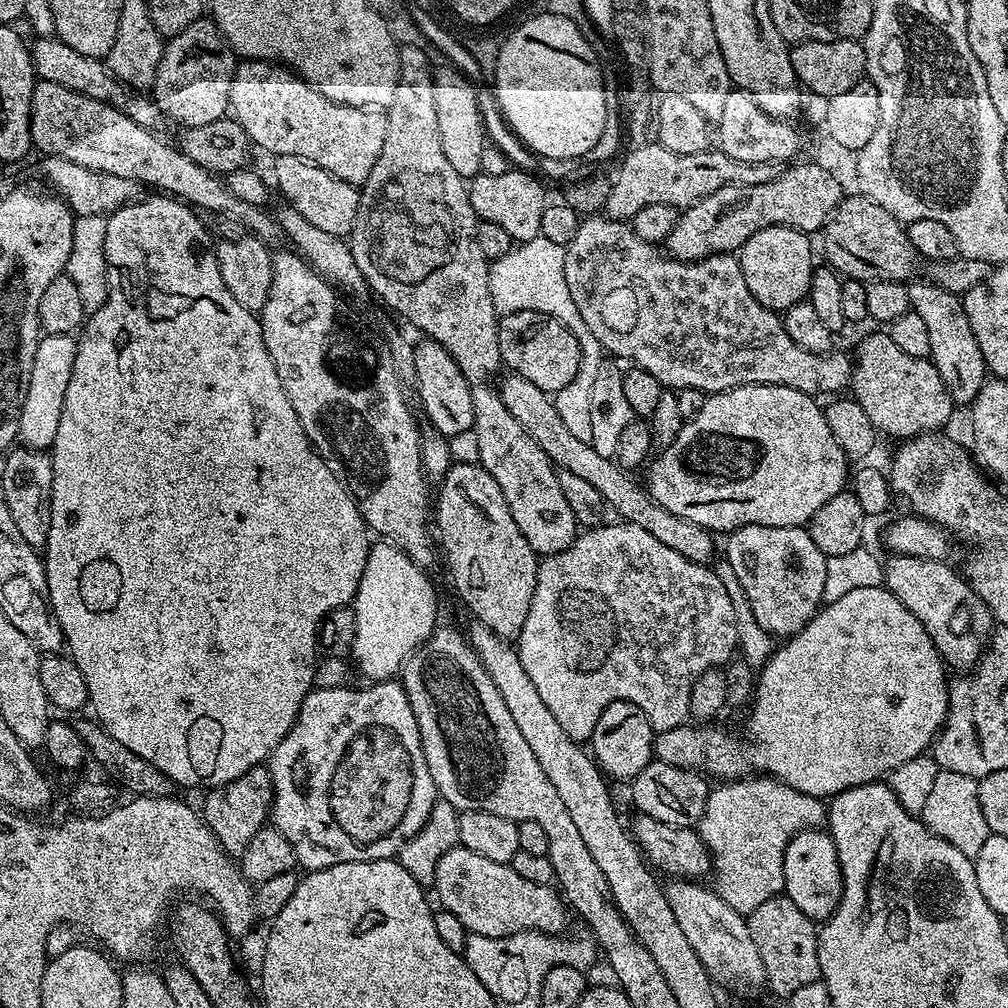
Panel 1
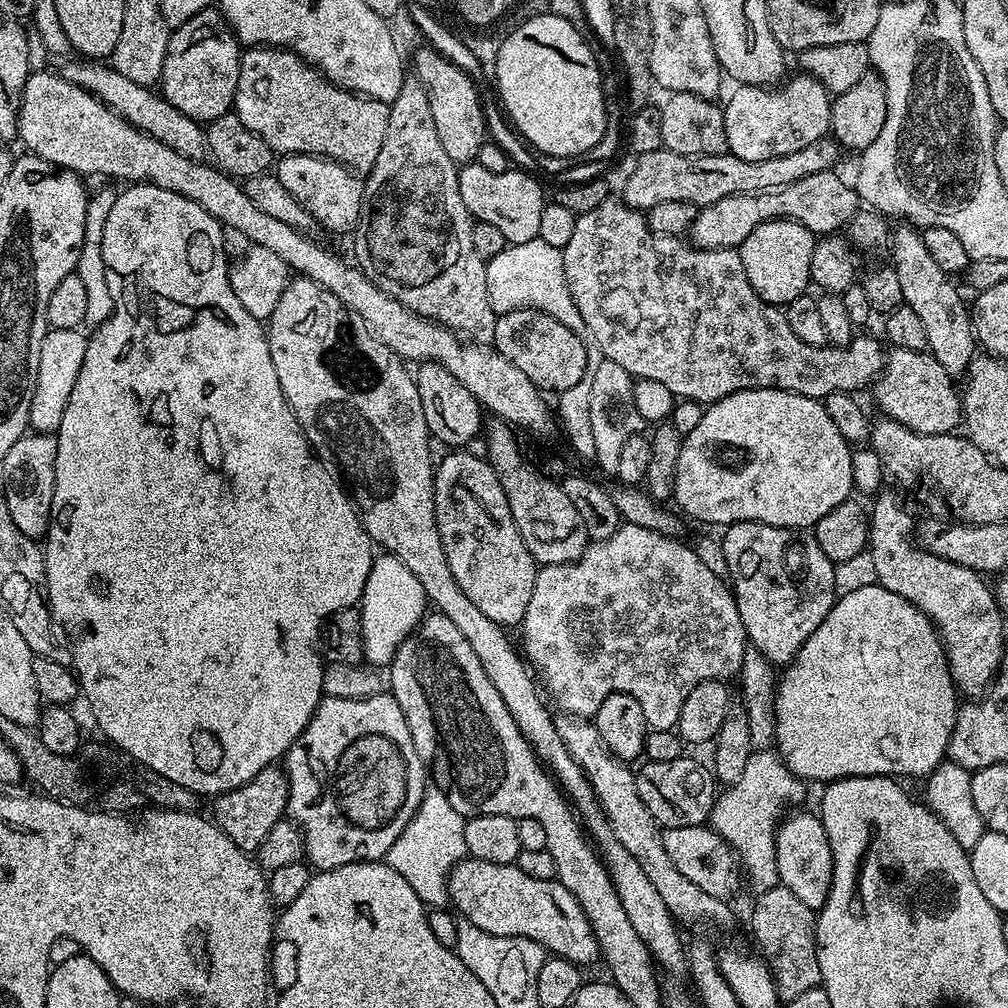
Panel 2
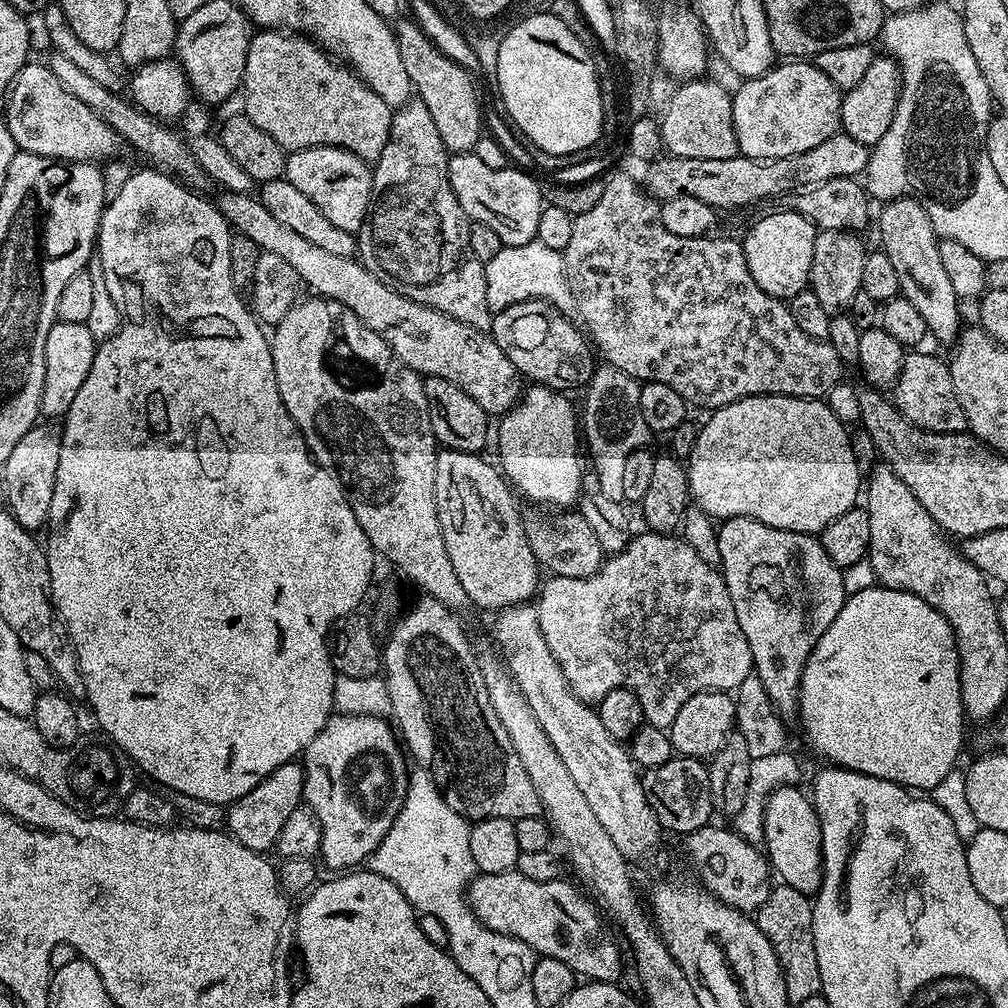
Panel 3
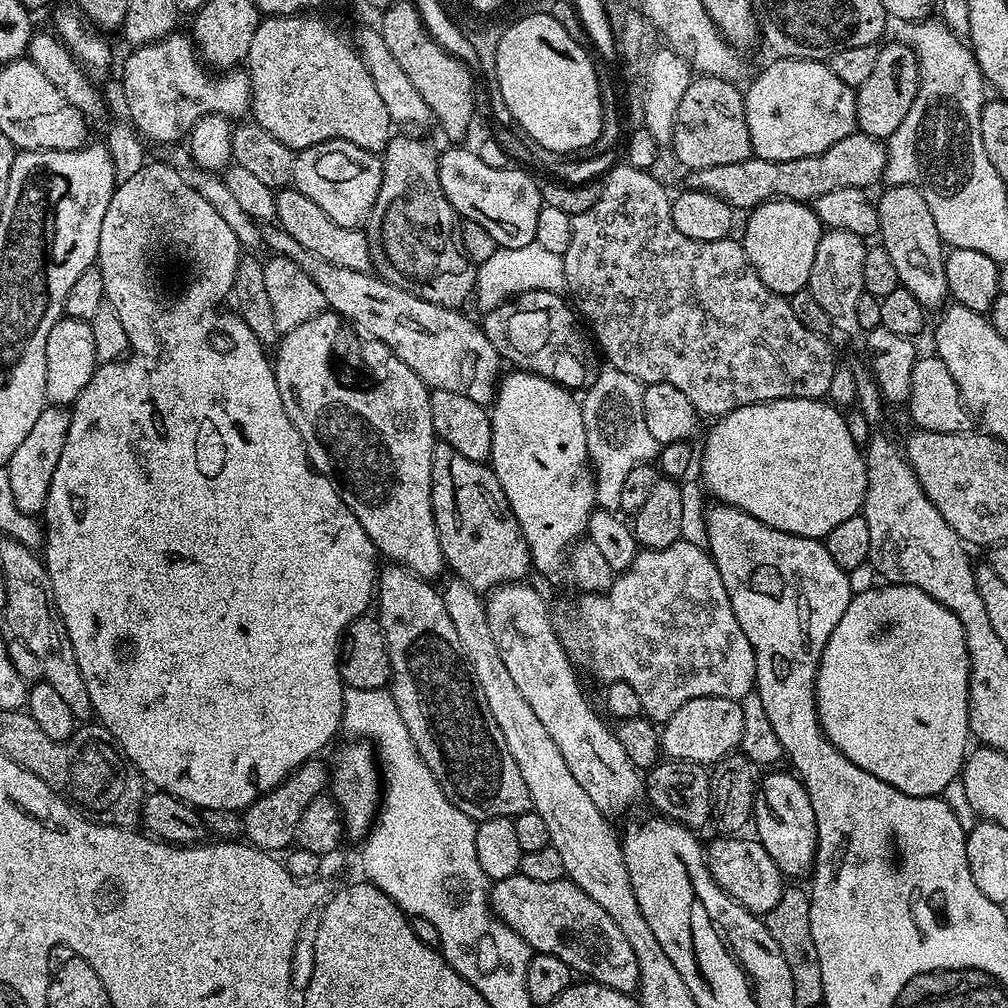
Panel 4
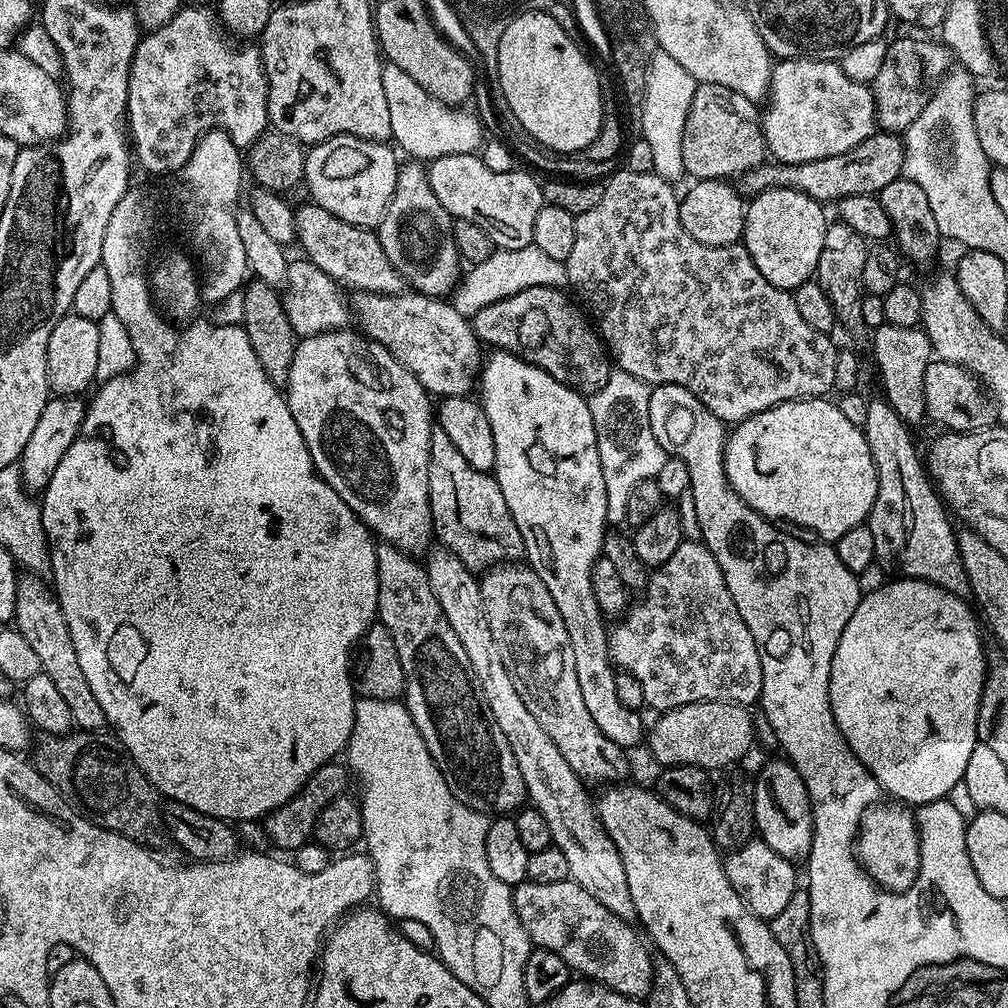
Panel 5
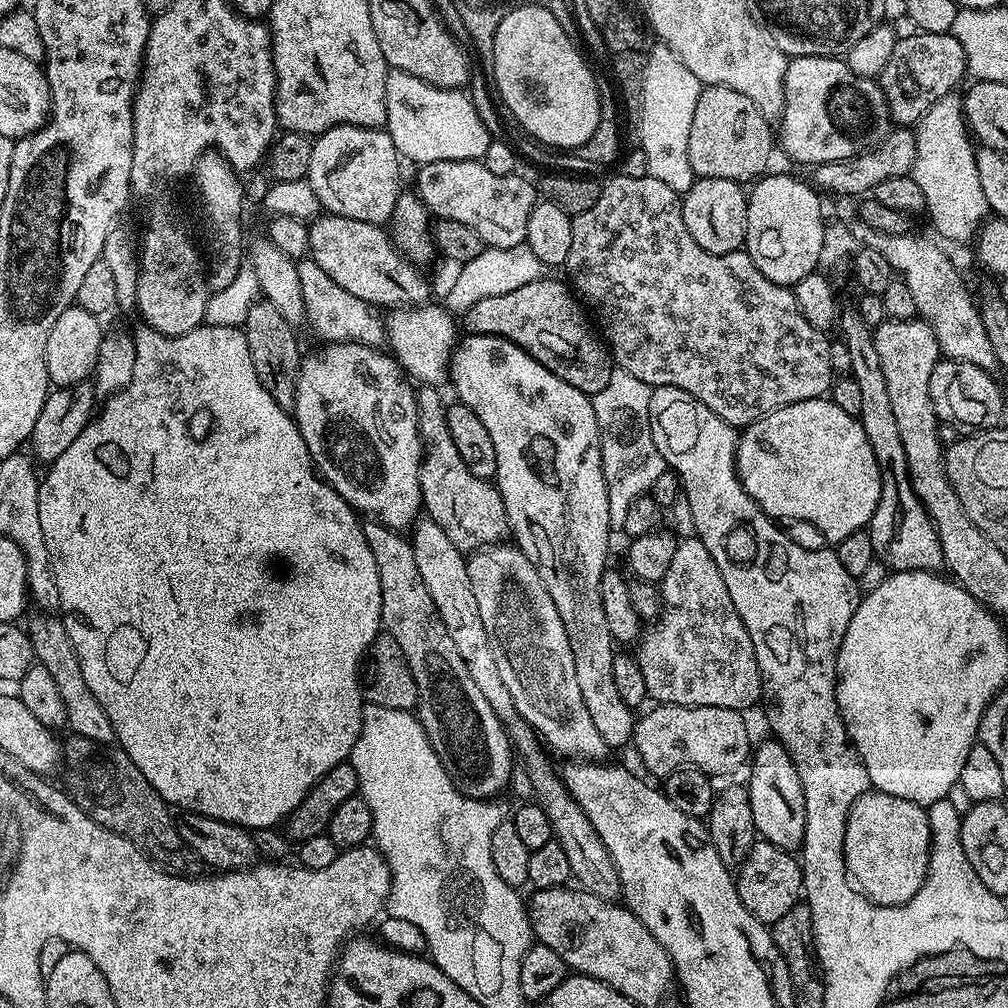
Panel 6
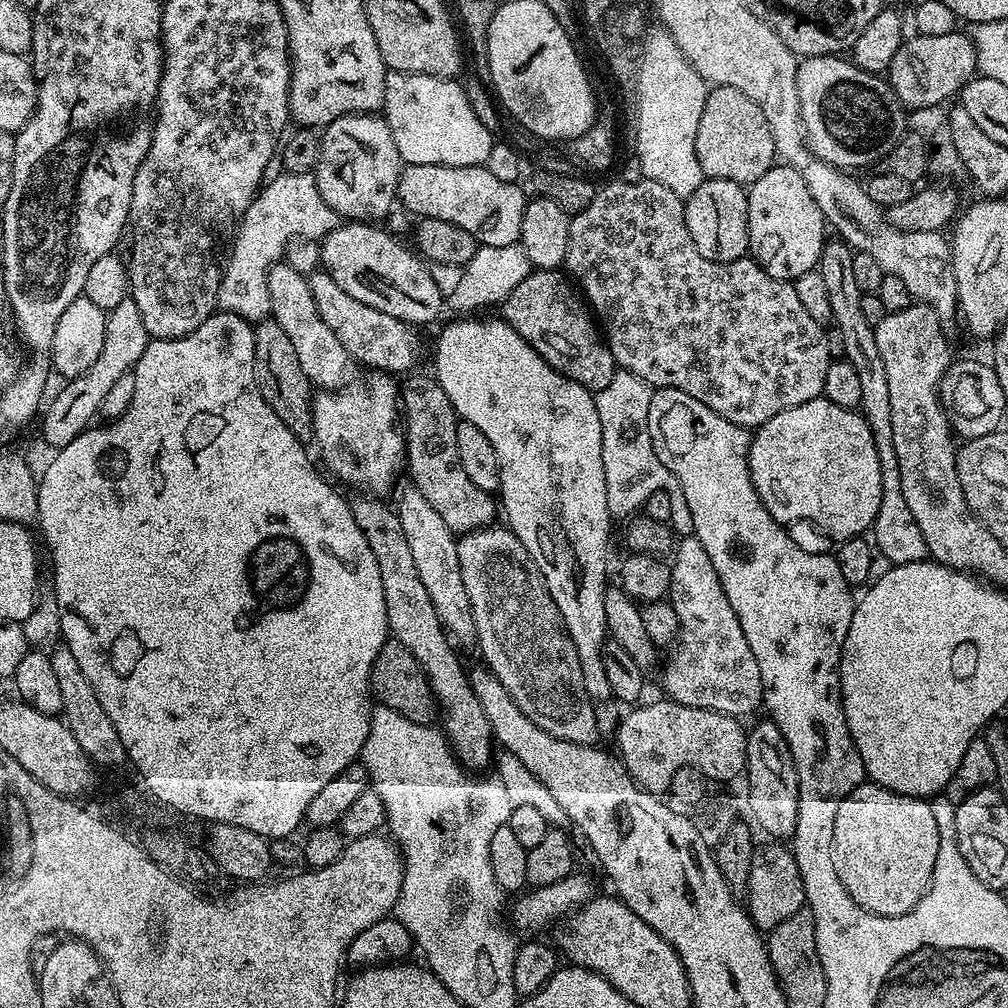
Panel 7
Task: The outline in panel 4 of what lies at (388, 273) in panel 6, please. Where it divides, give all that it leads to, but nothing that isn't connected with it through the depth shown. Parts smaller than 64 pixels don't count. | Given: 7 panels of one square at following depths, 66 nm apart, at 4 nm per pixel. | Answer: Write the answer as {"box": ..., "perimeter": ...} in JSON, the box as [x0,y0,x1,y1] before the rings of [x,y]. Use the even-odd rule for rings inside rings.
{"box":[276,186,373,271],"perimeter":[[[294,186],[279,189],[276,192],[276,217],[279,227],[286,229],[290,238],[318,258],[326,262],[334,262],[334,266],[346,266],[346,270],[369,271],[373,267],[367,235],[361,229],[350,226],[338,226],[334,218],[330,218],[306,194],[302,194]]]}

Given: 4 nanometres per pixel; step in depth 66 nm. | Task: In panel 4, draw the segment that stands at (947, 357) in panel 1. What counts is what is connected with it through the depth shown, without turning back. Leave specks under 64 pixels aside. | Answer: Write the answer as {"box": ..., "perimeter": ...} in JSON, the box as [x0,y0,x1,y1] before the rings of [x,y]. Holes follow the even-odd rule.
{"box":[876,184,949,310],"perimeter":[[[895,184],[885,189],[876,200],[881,247],[893,259],[901,287],[913,294],[926,310],[939,309],[949,297],[944,260],[946,248],[930,213],[930,206],[916,187]]]}

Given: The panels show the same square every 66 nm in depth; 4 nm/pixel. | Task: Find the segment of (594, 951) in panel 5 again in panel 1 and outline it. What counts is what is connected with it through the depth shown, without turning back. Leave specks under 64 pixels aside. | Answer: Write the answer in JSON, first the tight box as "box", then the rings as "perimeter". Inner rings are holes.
{"box":[430,846,570,938],"perimeter":[[[453,846],[443,852],[434,861],[430,880],[436,883],[439,907],[454,914],[471,935],[502,938],[533,930],[560,934],[567,929],[564,927],[568,924],[570,912],[555,887],[529,882],[527,878],[514,874],[511,864],[490,862],[490,858],[482,858],[482,854],[474,854],[469,848]]]}

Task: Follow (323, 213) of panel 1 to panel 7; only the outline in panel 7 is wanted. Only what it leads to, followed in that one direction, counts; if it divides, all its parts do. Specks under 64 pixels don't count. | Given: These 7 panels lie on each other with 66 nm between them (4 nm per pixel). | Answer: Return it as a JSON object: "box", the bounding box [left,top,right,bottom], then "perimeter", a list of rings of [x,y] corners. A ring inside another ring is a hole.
{"box":[314,114,402,222],"perimeter":[[[353,114],[343,116],[327,125],[320,136],[320,153],[314,169],[318,193],[326,206],[336,212],[337,217],[348,222],[380,222],[380,219],[397,203],[396,187],[400,181],[402,161],[398,146],[394,146],[388,121],[380,114]]]}

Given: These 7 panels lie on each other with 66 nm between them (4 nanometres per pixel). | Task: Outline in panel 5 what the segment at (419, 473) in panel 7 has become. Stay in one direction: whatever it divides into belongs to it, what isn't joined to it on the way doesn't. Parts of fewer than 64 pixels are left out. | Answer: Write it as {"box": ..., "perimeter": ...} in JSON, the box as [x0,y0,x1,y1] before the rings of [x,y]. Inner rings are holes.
{"box":[428,426,524,574],"perimeter":[[[438,426],[433,427],[430,438],[428,497],[435,539],[441,540],[444,543],[441,545],[473,572],[480,574],[524,556],[522,534],[518,534],[518,526],[514,526],[495,475],[474,470]]]}

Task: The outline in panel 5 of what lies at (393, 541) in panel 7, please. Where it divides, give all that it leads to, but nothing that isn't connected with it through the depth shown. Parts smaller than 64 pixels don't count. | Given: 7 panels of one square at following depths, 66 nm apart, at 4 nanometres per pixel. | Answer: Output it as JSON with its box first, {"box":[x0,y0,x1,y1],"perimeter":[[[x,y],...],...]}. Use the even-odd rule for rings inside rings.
{"box":[375,542,528,814],"perimeter":[[[380,542],[376,545],[375,569],[378,574],[376,614],[379,623],[384,624],[386,630],[390,630],[390,638],[394,638],[394,647],[398,649],[398,662],[402,662],[402,703],[410,718],[414,718],[414,726],[418,726],[418,734],[422,734],[422,742],[426,742],[430,758],[434,758],[442,778],[446,778],[446,786],[450,786],[458,802],[470,806],[475,812],[512,814],[525,807],[528,791],[526,782],[522,782],[522,770],[518,770],[514,750],[510,750],[506,734],[498,730],[498,722],[494,722],[494,714],[490,714],[490,706],[472,674],[470,658],[466,658],[462,642],[458,642],[454,630],[450,630],[450,622],[446,622],[446,614],[442,614],[438,598],[434,598],[434,590],[430,590],[427,567],[401,548]]]}

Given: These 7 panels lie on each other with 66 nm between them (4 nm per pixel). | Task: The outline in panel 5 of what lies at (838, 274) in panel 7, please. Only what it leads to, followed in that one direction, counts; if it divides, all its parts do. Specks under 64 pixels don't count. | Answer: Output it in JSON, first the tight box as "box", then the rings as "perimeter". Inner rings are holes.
{"box":[862,399,968,597],"perimeter":[[[879,399],[867,401],[866,422],[862,426],[878,474],[878,494],[866,521],[870,534],[874,536],[878,564],[889,573],[899,574],[910,580],[925,580],[963,597],[968,592],[968,579],[962,566],[957,533],[952,533],[953,521],[922,463],[921,453],[920,456],[916,453],[916,446],[908,434],[909,425],[892,409],[887,399]]]}

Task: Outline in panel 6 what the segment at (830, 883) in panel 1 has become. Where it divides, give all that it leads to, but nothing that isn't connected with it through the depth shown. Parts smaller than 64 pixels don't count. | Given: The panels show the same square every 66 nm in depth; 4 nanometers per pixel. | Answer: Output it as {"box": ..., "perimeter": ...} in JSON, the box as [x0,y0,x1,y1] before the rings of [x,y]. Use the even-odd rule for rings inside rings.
{"box":[746,738,806,850],"perimeter":[[[775,738],[767,739],[757,748],[755,745],[756,765],[754,760],[751,765],[752,777],[746,781],[750,810],[754,814],[754,826],[759,839],[768,840],[774,846],[785,850],[796,850],[803,845],[806,834],[806,798],[802,794],[802,782],[784,745]]]}

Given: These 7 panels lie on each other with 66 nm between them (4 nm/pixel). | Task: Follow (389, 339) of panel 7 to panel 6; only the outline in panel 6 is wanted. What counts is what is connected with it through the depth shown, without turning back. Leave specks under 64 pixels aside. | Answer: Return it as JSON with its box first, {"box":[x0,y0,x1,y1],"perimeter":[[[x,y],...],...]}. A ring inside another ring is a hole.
{"box":[297,258,385,350],"perimeter":[[[304,258],[297,263],[298,286],[302,286],[302,302],[304,303],[303,319],[308,320],[310,327],[314,328],[321,341],[347,342],[349,344],[364,344],[367,348],[376,350],[385,343],[383,319],[375,316],[373,307],[364,300],[354,298],[350,290],[342,290],[322,266],[318,266],[310,258]]]}

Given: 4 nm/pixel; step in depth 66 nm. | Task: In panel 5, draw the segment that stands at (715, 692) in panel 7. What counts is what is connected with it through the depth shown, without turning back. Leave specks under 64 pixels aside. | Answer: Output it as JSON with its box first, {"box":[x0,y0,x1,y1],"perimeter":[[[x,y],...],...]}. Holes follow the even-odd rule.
{"box":[607,539,762,713],"perimeter":[[[685,539],[678,550],[674,550],[674,554],[670,554],[670,558],[666,558],[666,562],[649,575],[642,597],[644,601],[641,604],[633,603],[622,618],[616,620],[617,624],[613,628],[611,626],[607,633],[607,648],[613,665],[619,671],[638,678],[645,705],[649,709],[652,707],[653,713],[668,712],[671,708],[703,700],[745,706],[755,705],[759,701],[762,662],[758,658],[758,646],[754,646],[754,638],[750,630],[746,630],[746,622],[742,622],[738,606],[734,606],[734,598],[714,554],[710,554],[703,542]]]}

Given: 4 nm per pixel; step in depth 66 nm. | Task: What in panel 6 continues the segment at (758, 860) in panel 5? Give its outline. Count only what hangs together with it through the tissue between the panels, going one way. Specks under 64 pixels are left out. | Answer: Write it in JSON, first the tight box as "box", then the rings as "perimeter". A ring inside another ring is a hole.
{"box":[734,839,804,926],"perimeter":[[[757,839],[747,858],[738,865],[734,879],[736,889],[750,914],[769,926],[778,922],[793,906],[801,903],[804,873],[799,859],[791,851],[774,846],[768,840]]]}

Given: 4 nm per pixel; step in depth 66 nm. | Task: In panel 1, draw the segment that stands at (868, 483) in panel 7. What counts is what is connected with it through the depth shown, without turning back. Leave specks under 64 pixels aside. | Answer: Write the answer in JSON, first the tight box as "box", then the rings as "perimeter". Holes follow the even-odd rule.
{"box":[646,386,850,534],"perimeter":[[[738,386],[734,390],[714,392],[707,397],[705,404],[693,417],[685,419],[678,430],[678,438],[669,448],[657,451],[651,457],[648,468],[648,484],[646,491],[652,496],[658,506],[666,506],[670,514],[678,514],[678,518],[686,518],[686,522],[698,522],[698,526],[708,529],[713,534],[731,534],[738,528],[748,524],[762,526],[782,526],[783,528],[798,528],[807,525],[814,510],[819,510],[825,502],[830,502],[834,494],[845,491],[846,481],[850,476],[850,464],[844,451],[838,446],[834,434],[824,417],[824,408],[816,405],[811,396],[798,390],[790,390],[790,386]]]}

